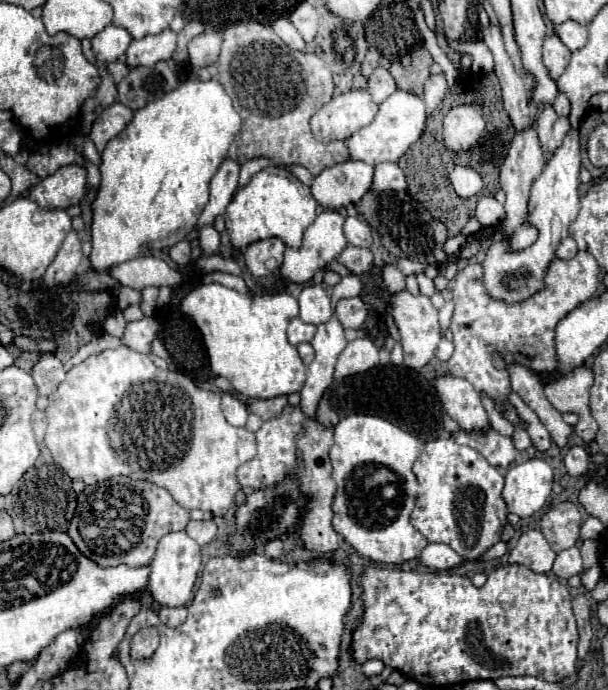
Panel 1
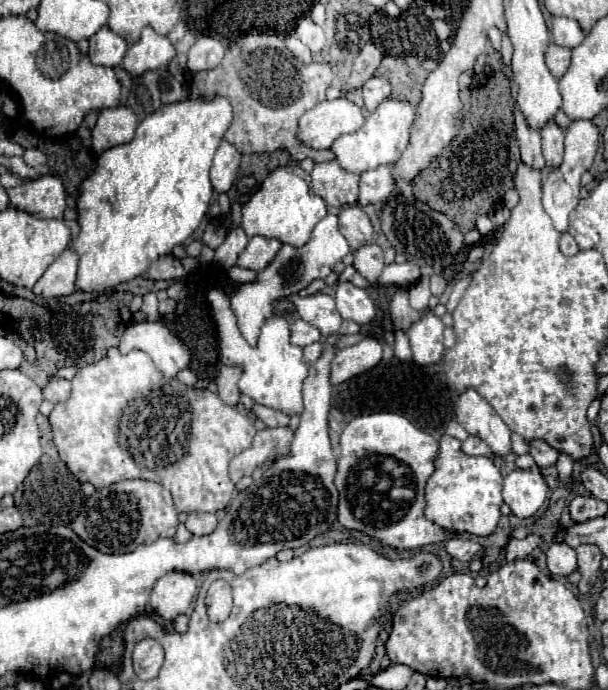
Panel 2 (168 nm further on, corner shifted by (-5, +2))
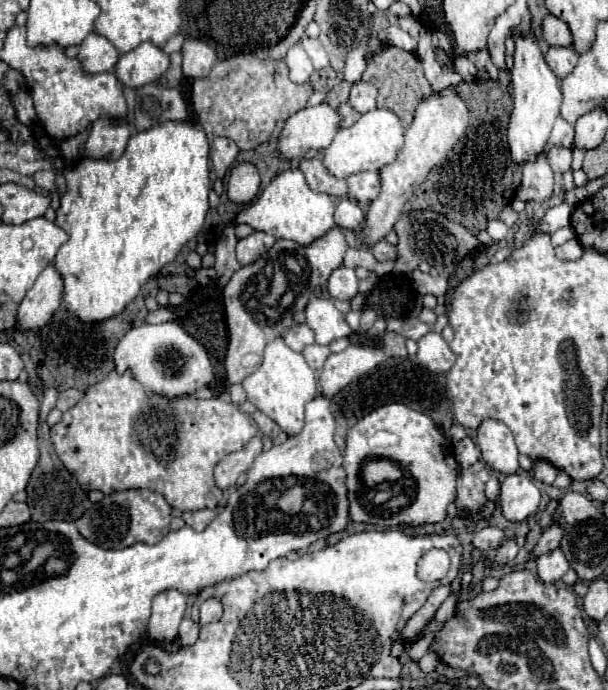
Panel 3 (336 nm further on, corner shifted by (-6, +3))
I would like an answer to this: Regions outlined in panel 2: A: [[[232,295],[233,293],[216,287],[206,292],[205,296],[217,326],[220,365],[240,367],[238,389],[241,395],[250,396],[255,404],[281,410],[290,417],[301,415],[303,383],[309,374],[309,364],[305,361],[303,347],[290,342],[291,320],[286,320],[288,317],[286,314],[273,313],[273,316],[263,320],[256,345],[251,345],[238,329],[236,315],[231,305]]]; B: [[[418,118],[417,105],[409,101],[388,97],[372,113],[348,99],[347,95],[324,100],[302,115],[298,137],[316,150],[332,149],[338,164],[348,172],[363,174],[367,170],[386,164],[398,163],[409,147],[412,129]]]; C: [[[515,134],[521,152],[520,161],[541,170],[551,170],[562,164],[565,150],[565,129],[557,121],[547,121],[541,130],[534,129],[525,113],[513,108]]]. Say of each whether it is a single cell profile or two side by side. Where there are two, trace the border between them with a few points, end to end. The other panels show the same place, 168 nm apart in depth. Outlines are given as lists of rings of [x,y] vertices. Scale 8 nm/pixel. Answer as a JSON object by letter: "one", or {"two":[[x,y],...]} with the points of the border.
{"A":"one","B":{"two":[[368,114],[358,129],[340,135],[331,144],[331,148]]},"C":{"two":[[541,130],[540,149],[546,168]]}}

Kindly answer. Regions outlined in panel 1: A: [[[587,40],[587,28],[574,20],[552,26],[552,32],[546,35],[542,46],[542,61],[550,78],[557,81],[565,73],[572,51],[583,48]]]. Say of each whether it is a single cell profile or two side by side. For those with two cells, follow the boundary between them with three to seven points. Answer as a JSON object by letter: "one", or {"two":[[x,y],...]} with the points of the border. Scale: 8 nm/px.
{"A":{"two":[[552,32],[561,41],[571,51]]}}

